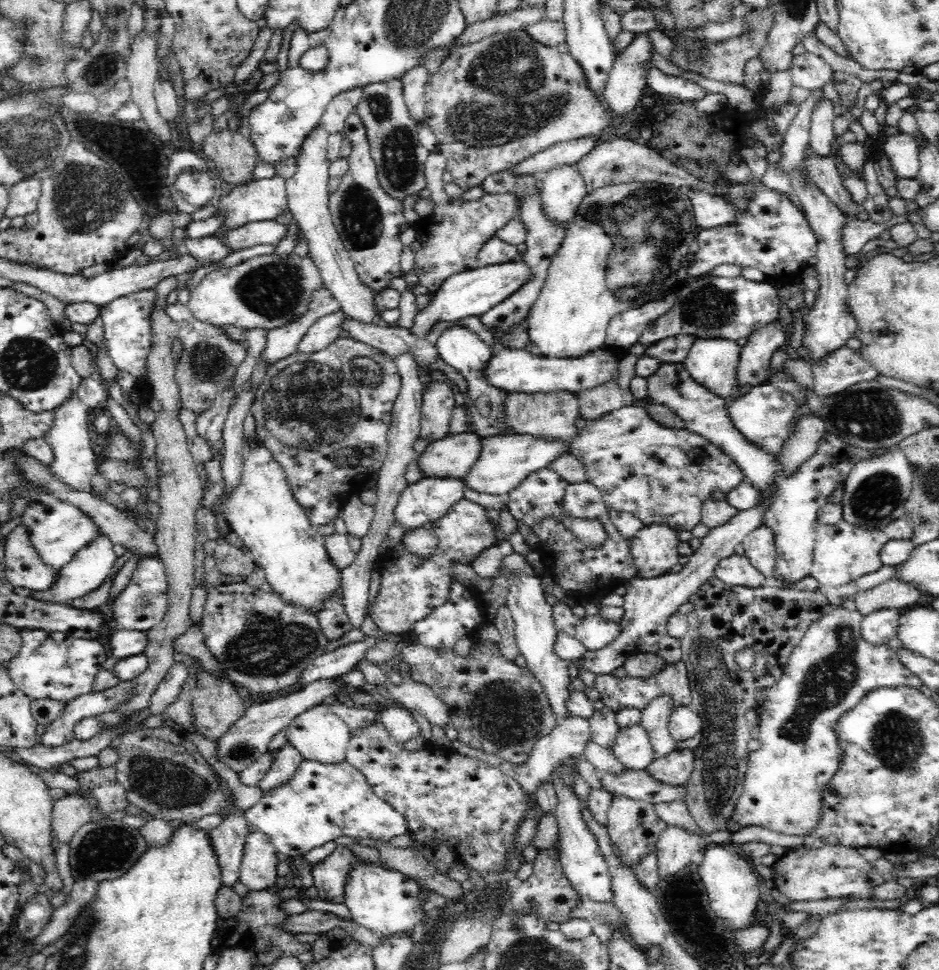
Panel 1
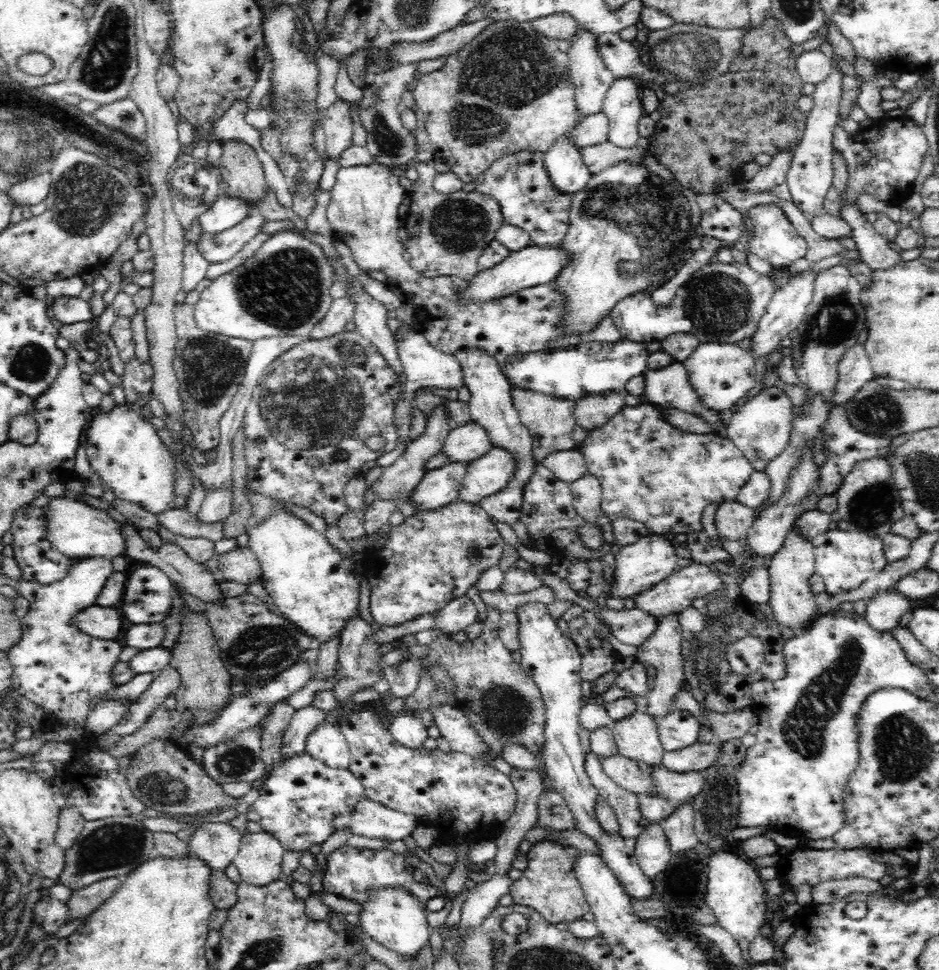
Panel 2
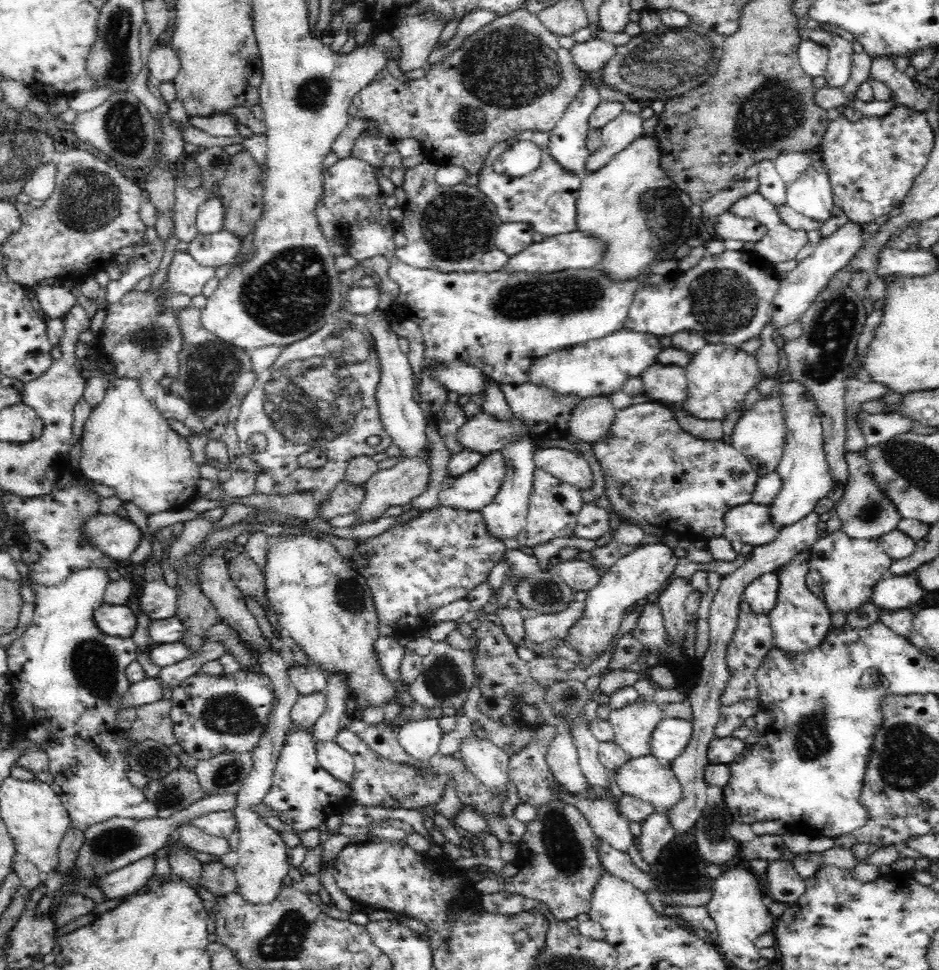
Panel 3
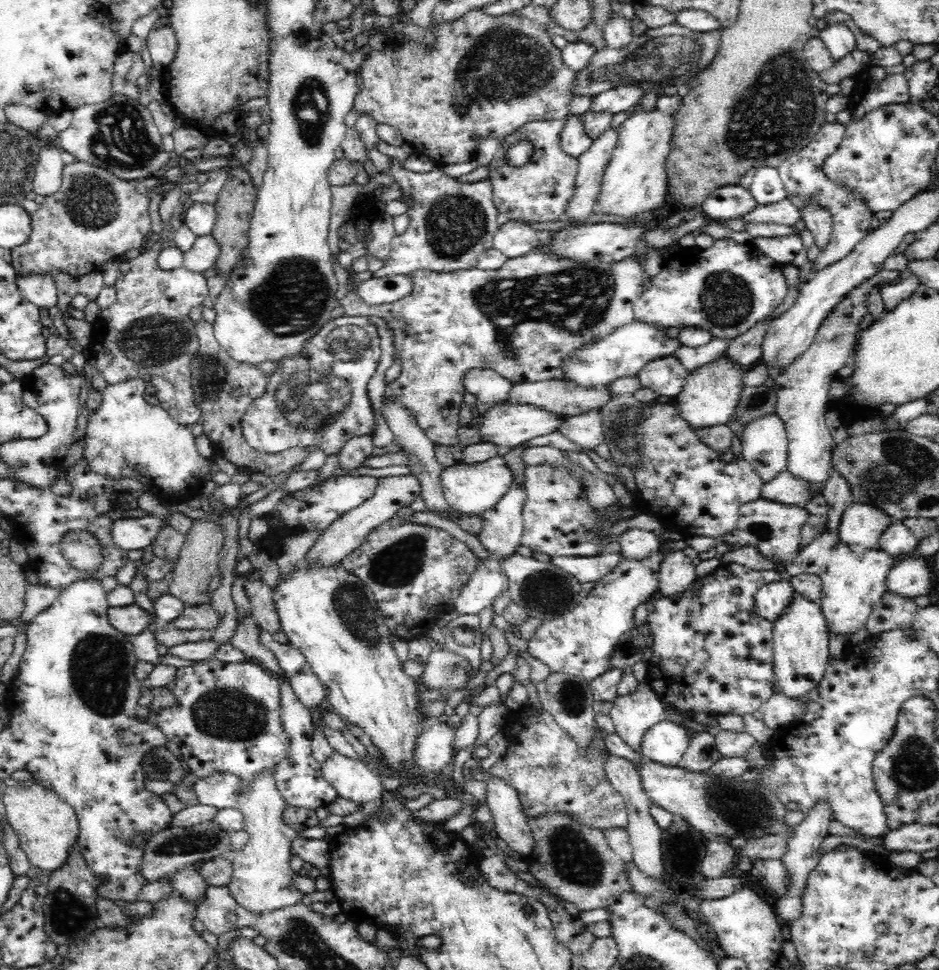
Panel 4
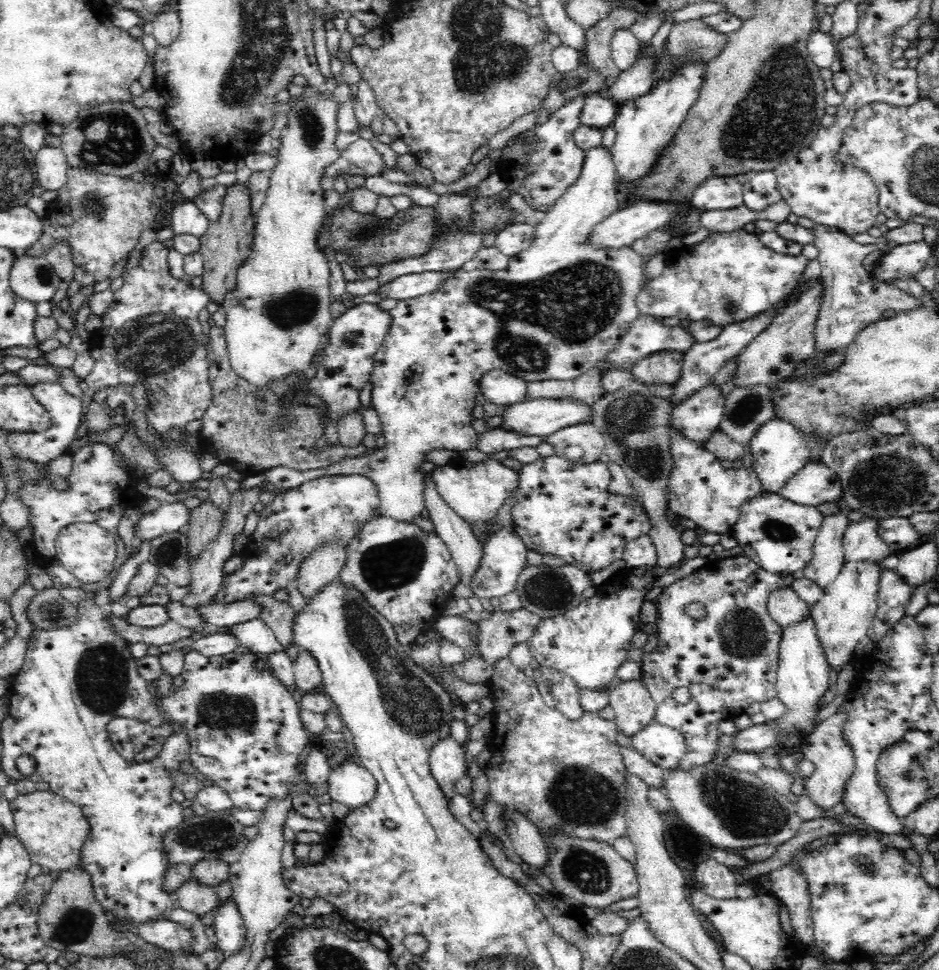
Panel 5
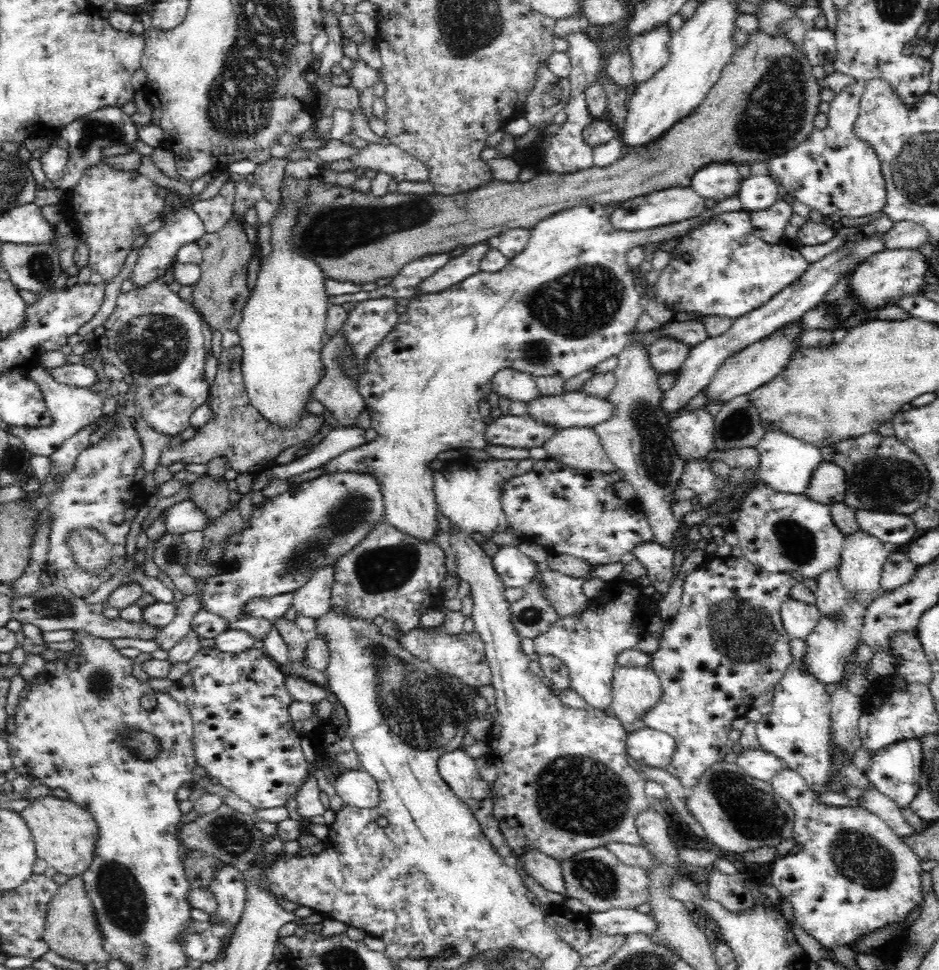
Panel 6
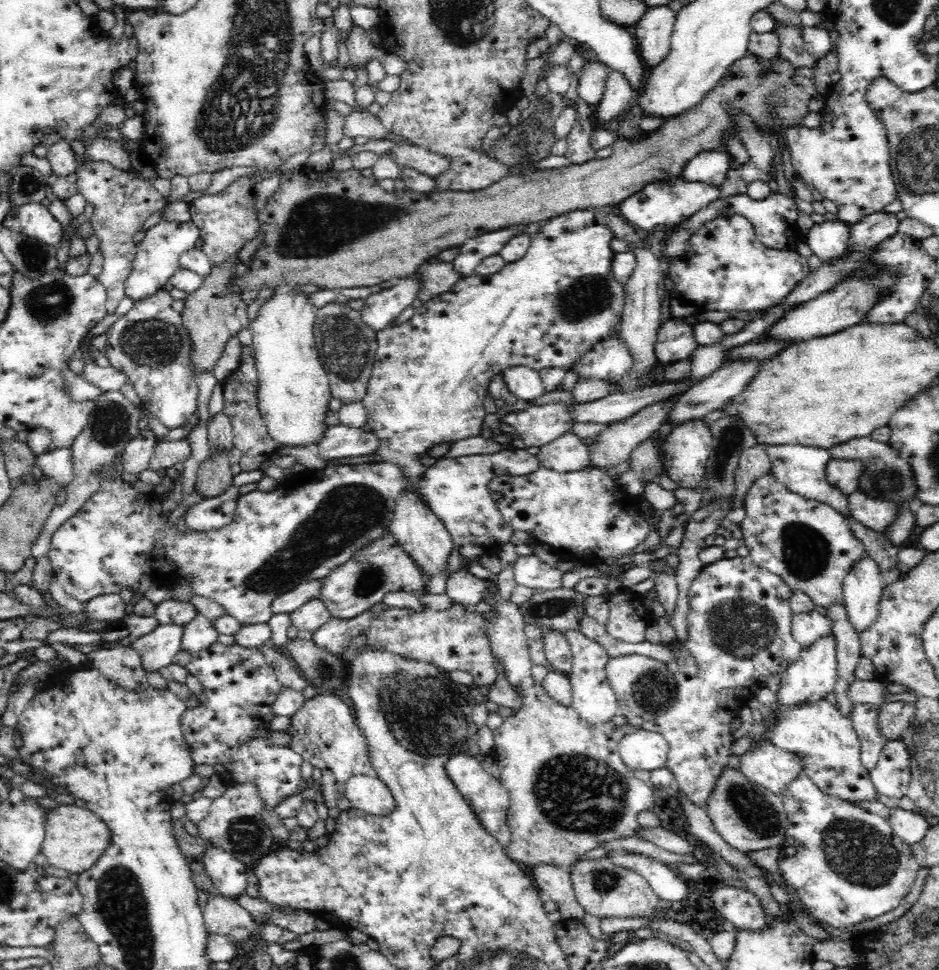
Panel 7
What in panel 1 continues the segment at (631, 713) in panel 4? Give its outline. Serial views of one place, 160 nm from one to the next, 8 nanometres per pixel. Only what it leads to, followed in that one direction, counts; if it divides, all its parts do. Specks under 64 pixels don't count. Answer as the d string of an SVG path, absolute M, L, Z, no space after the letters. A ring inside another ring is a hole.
M641 722L634 726L620 727L611 749L619 764L628 770L645 769L656 759L648 731Z

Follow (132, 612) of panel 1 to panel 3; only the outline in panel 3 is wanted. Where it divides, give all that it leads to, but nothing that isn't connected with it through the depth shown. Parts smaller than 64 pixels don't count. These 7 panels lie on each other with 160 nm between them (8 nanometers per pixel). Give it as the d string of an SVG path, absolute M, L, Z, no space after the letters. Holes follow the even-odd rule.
M152 580L142 584L142 592L138 596L138 608L151 621L160 621L177 616L176 586L169 586L166 581Z

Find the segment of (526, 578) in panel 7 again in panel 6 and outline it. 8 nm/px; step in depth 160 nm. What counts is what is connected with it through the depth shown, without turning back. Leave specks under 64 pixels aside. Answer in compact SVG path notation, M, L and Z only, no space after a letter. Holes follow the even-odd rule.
M500 546L491 559L494 571L506 588L524 588L538 574L538 563L524 555L517 546Z

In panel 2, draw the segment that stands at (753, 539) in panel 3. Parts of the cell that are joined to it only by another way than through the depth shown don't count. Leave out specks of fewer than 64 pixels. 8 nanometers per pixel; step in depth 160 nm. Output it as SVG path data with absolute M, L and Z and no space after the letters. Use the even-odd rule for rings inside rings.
M738 501L724 502L714 507L709 515L714 518L719 534L740 545L746 538L748 528L757 519L753 508Z

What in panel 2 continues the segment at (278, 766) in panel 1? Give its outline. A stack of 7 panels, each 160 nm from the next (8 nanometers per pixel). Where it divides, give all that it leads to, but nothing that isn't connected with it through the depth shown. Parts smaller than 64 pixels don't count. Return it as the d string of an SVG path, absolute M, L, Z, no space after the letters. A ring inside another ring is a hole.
M312 704L296 709L282 738L282 752L280 752L282 760L289 759L292 755L302 754L306 748L306 736L310 734L311 728L326 720L329 720L326 711Z

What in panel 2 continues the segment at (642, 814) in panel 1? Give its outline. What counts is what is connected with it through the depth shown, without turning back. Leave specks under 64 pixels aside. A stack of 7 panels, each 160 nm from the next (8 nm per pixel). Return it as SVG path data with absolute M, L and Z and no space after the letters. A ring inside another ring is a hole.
M594 751L585 754L585 771L600 796L614 809L622 838L633 843L646 828L650 828L650 824L654 824L640 813L638 794L618 786L604 772Z

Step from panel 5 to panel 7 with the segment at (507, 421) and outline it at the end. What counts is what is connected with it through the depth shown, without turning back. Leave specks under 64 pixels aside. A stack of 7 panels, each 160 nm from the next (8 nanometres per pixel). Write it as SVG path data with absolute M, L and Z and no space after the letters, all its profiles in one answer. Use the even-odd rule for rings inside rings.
M663 380L636 392L619 393L616 391L605 398L578 403L568 402L573 421L577 424L596 423L609 425L616 421L624 421L638 413L642 408L656 402L668 401L674 395L686 393L693 384L689 380L682 382L664 382Z

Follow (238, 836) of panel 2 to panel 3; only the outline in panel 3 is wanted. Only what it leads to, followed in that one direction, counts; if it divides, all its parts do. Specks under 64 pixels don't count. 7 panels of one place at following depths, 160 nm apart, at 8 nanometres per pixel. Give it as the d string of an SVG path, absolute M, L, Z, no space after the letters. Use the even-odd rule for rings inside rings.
M186 824L176 830L179 839L187 846L191 846L194 852L206 853L222 857L224 854L231 852L228 845L228 839L210 836L204 833L200 828Z

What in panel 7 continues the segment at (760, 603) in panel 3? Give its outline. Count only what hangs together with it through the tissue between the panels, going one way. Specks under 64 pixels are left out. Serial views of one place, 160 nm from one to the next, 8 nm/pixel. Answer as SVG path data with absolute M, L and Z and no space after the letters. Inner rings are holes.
M816 610L808 613L799 613L792 618L792 635L802 648L814 644L818 638L826 638L832 634L832 625L827 616L822 616Z

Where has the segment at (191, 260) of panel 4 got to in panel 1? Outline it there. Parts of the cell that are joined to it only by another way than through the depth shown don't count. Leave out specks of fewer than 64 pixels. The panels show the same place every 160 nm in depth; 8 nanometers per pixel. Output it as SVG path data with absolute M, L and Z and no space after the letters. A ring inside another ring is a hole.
M275 220L258 221L245 224L226 232L221 241L230 250L252 248L258 244L277 245L286 236L287 225Z

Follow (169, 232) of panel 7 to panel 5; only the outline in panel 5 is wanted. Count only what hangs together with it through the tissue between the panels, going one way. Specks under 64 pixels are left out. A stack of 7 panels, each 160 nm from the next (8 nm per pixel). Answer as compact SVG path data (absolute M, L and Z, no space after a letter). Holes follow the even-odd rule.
M186 200L175 206L172 210L171 218L171 228L174 230L175 236L190 234L201 237L210 226L207 216L202 214L202 211L192 200Z

